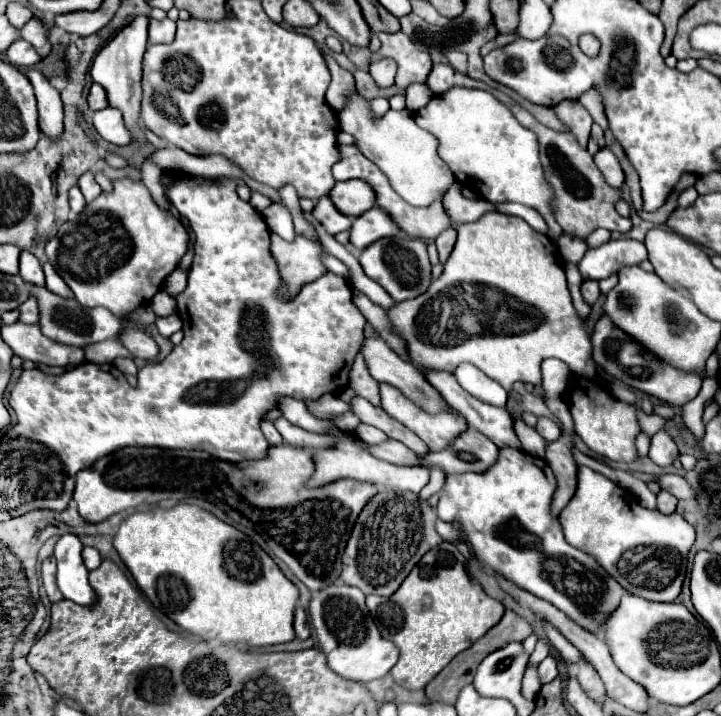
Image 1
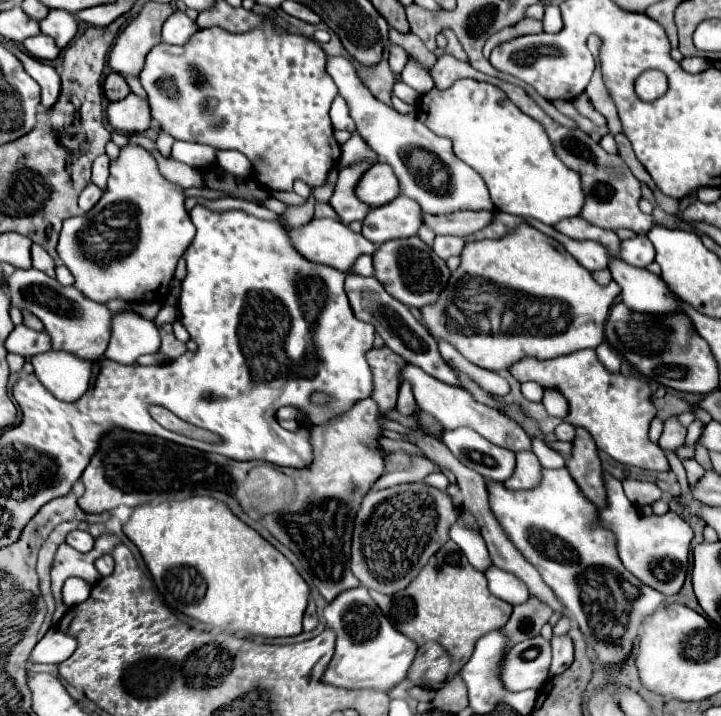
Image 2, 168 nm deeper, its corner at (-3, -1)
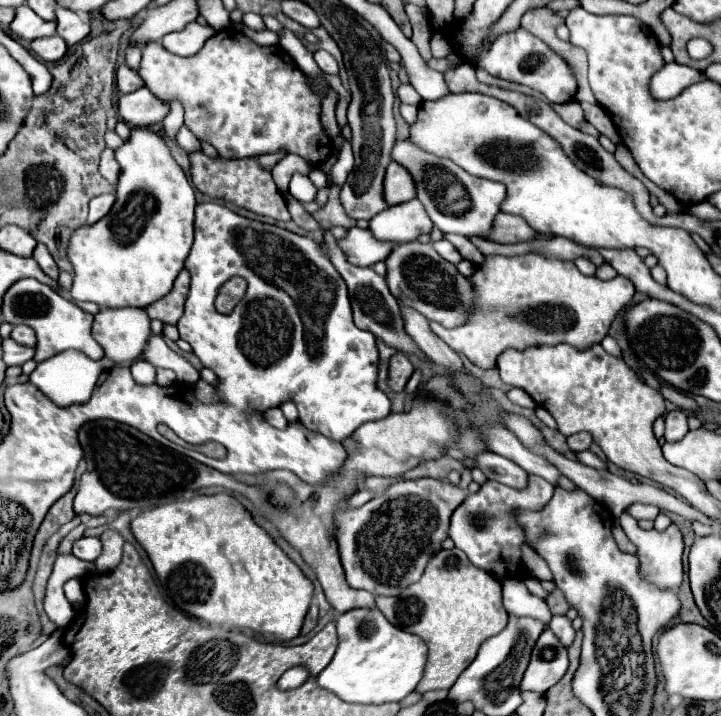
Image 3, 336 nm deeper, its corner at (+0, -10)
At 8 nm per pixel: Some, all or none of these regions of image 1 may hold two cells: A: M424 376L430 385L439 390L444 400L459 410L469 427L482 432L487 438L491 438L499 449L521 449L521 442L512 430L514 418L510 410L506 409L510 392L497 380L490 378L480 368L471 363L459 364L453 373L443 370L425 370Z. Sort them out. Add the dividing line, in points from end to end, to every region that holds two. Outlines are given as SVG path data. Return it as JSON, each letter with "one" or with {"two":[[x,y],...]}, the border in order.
{"A":{"two":[[453,373],[463,389],[488,403],[504,407]]}}

